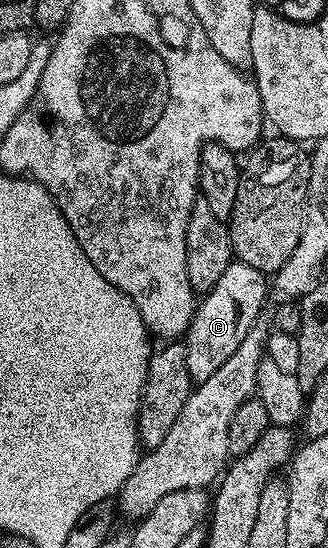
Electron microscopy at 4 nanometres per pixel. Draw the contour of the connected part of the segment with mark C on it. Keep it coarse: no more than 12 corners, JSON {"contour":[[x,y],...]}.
{"contour":[[231,261],[184,336],[194,385],[263,314],[268,279]]}

